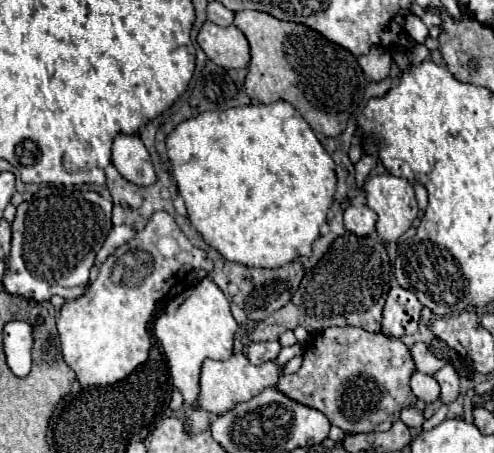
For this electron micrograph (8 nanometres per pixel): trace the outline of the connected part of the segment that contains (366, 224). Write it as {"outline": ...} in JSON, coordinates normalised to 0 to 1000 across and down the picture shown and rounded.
{"outline":[[[713,450],[696,464],[696,499],[721,521],[745,521],[757,512],[761,472],[741,450]]]}

